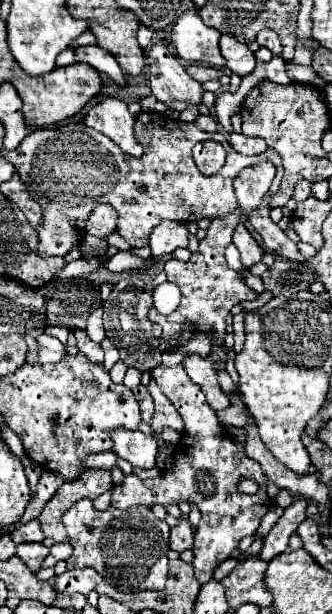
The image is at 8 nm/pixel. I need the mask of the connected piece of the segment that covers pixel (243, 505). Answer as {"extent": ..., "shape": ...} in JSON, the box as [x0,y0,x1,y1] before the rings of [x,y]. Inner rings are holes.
{"extent":[111,366,271,584],"shape":[[[157,366],[151,376],[155,378],[157,386],[161,388],[161,392],[173,402],[173,406],[179,410],[183,422],[185,422],[185,434],[181,438],[181,442],[177,444],[175,448],[175,454],[173,454],[173,462],[175,466],[171,470],[163,470],[163,474],[159,478],[153,478],[153,480],[141,480],[139,476],[135,474],[129,474],[125,476],[123,484],[121,486],[115,486],[113,488],[113,498],[111,498],[111,506],[113,508],[121,508],[121,510],[127,510],[131,506],[154,506],[162,505],[163,507],[169,504],[179,504],[181,501],[193,502],[199,506],[201,510],[201,522],[197,526],[197,532],[195,532],[195,558],[193,558],[193,566],[195,566],[195,578],[205,584],[213,578],[213,570],[231,556],[231,552],[239,546],[241,538],[245,536],[253,536],[261,524],[261,518],[269,512],[271,508],[271,500],[267,496],[267,478],[259,466],[259,462],[251,460],[247,454],[245,454],[245,444],[243,442],[235,442],[227,436],[227,432],[223,430],[223,426],[219,424],[217,416],[213,416],[213,410],[211,406],[205,402],[205,394],[201,394],[201,388],[199,386],[193,386],[193,382],[189,382],[189,376],[185,374],[185,370],[181,370],[181,366]],[[241,478],[251,478],[259,484],[259,492],[257,494],[241,494],[237,492],[237,482]]]}

